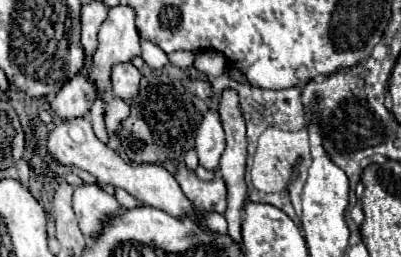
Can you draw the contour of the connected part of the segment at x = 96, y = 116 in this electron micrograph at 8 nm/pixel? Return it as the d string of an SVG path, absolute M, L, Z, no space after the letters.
M102 97L97 98L94 105L92 105L92 109L90 109L90 113L88 113L88 117L90 117L90 123L94 127L96 137L106 143L108 133L106 133L106 127L104 127L104 105L106 105L106 101Z

